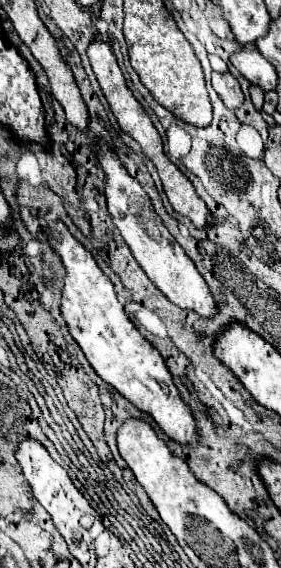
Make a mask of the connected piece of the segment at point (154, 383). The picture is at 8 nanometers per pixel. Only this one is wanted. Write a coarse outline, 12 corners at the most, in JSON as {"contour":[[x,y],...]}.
{"contour":[[58,219],[60,313],[94,371],[182,445],[196,441],[160,353]]}

